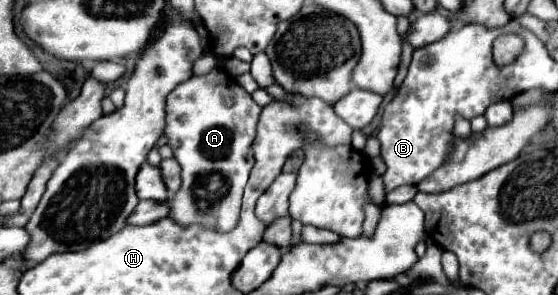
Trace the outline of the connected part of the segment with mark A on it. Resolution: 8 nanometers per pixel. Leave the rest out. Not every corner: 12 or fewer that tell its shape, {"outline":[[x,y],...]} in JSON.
{"outline":[[223,69],[179,83],[169,219],[227,233],[261,107]]}

